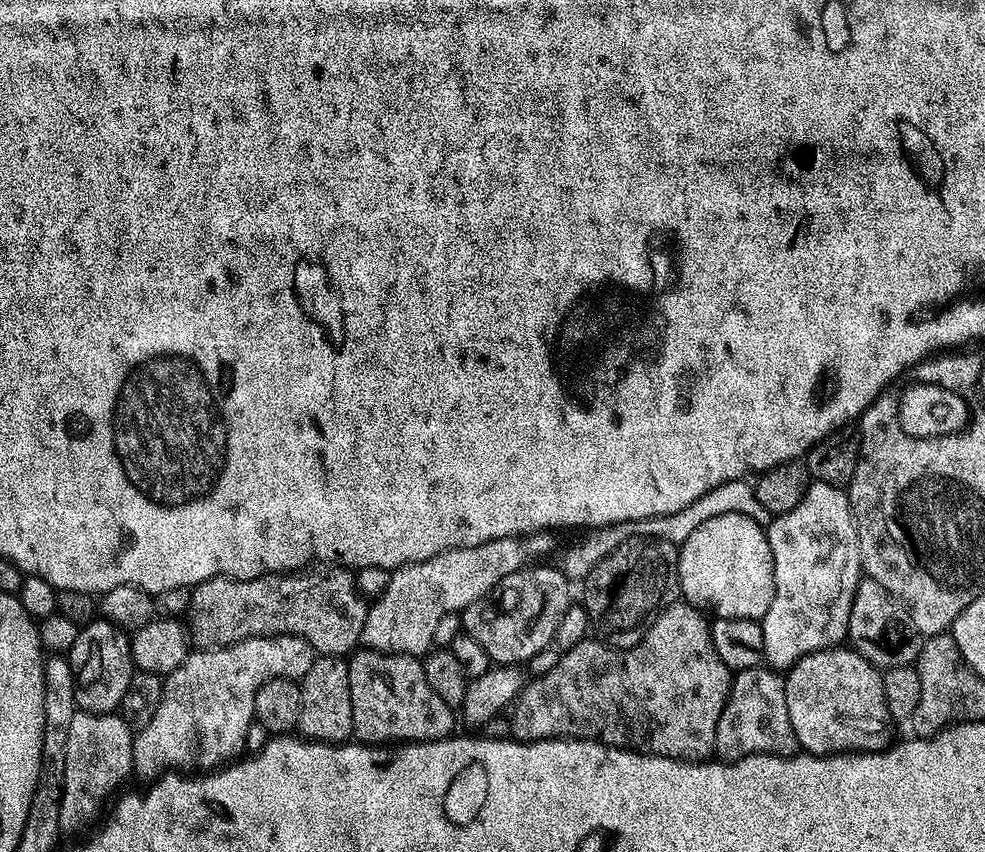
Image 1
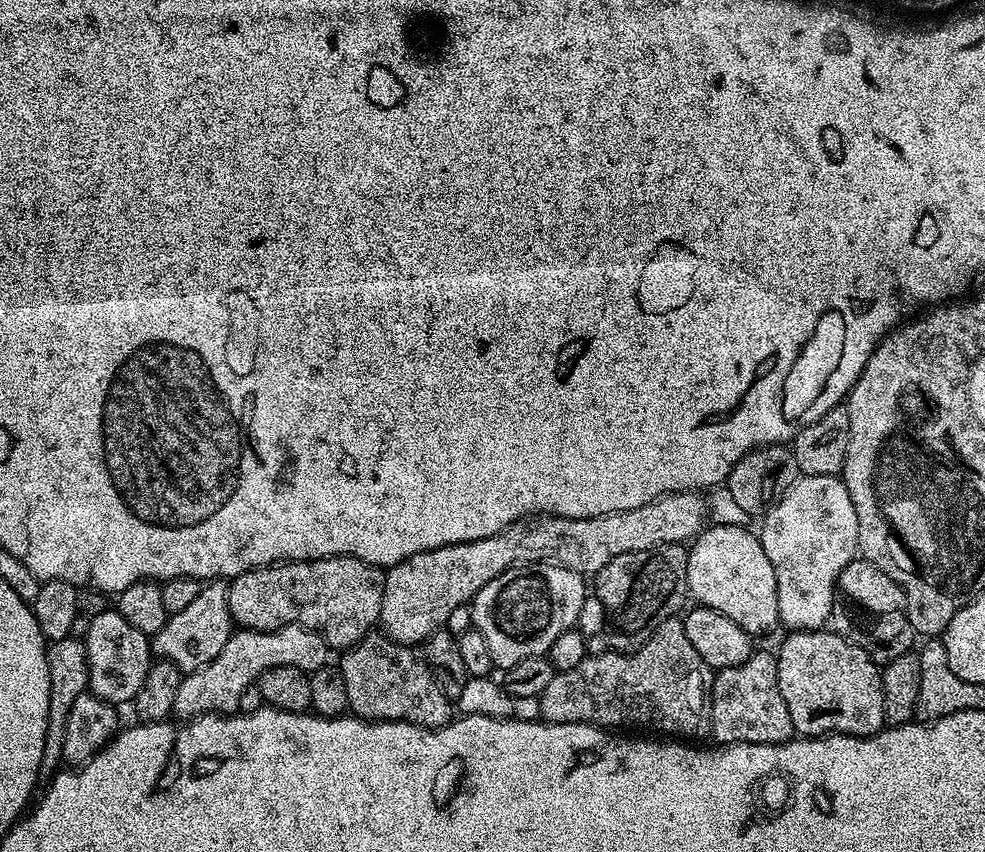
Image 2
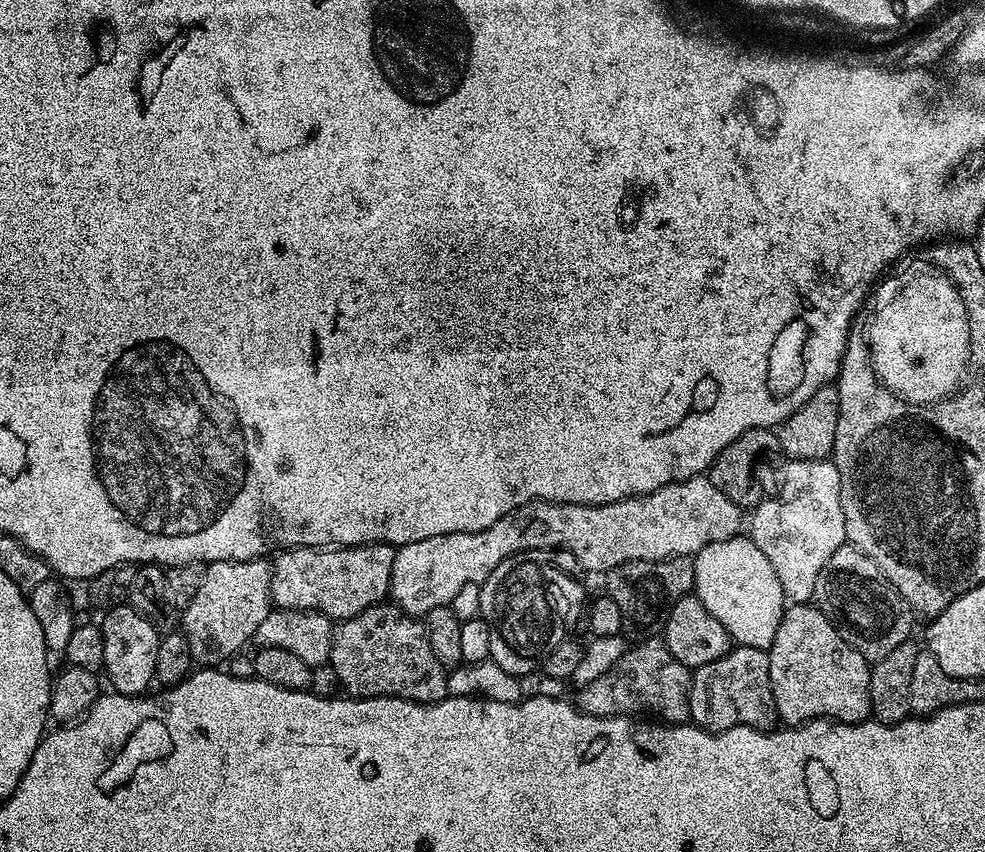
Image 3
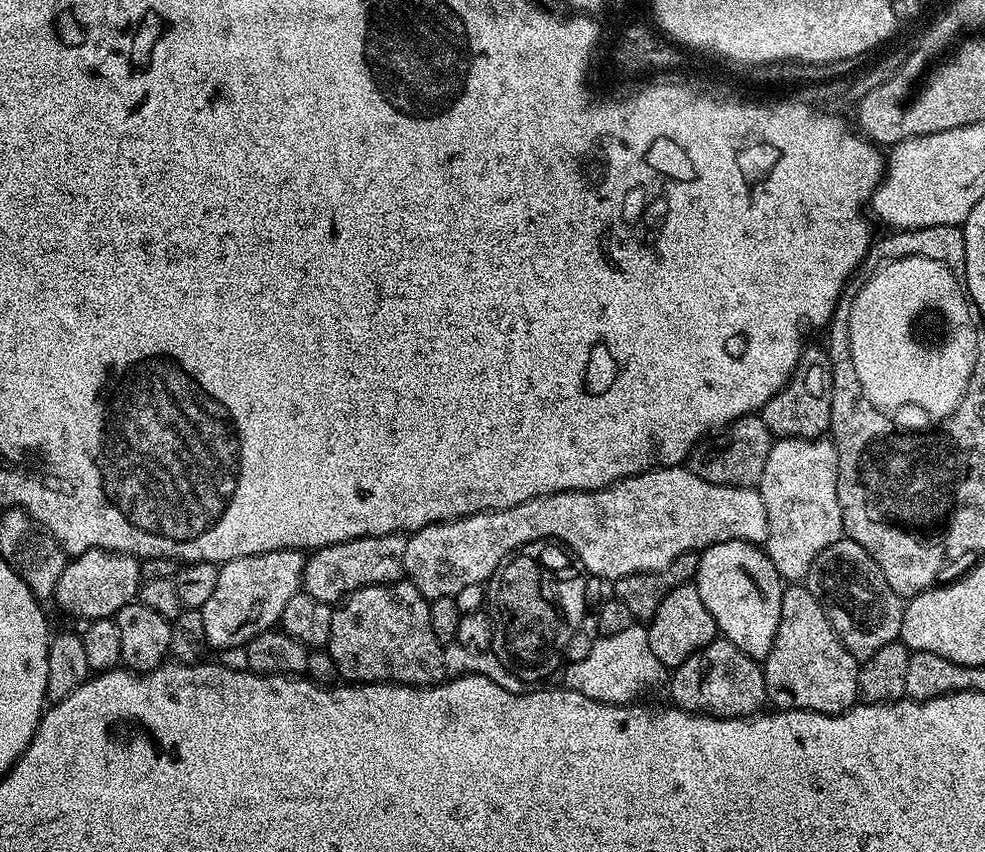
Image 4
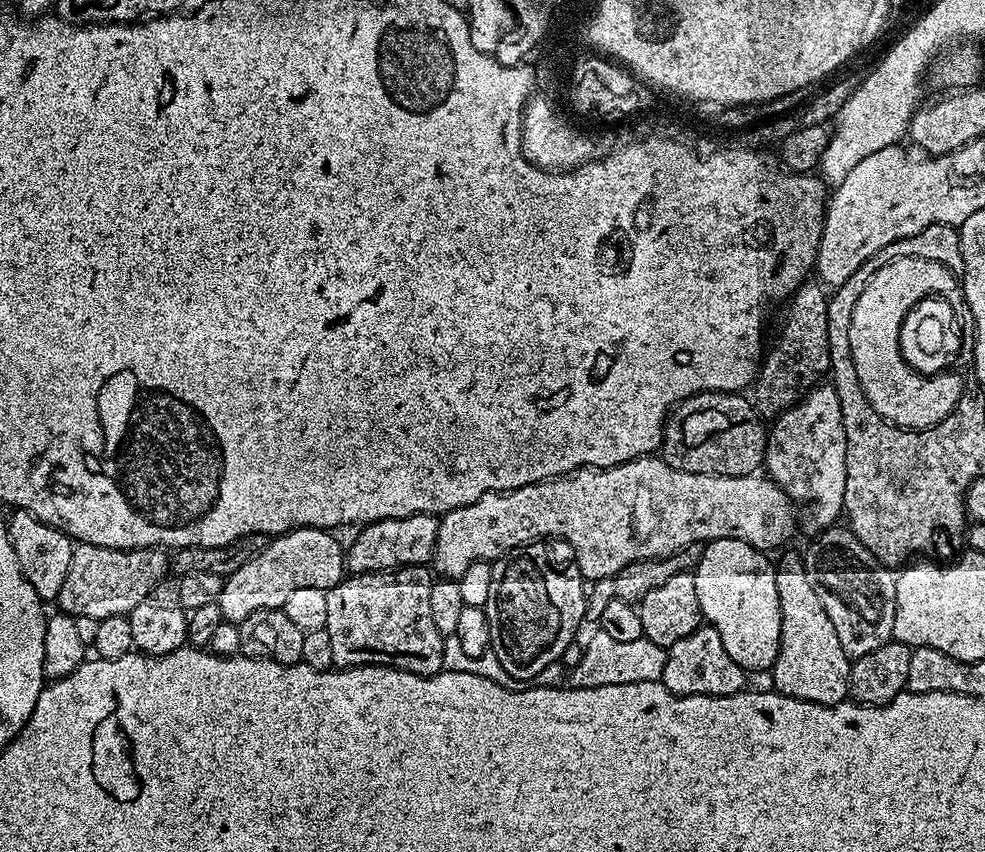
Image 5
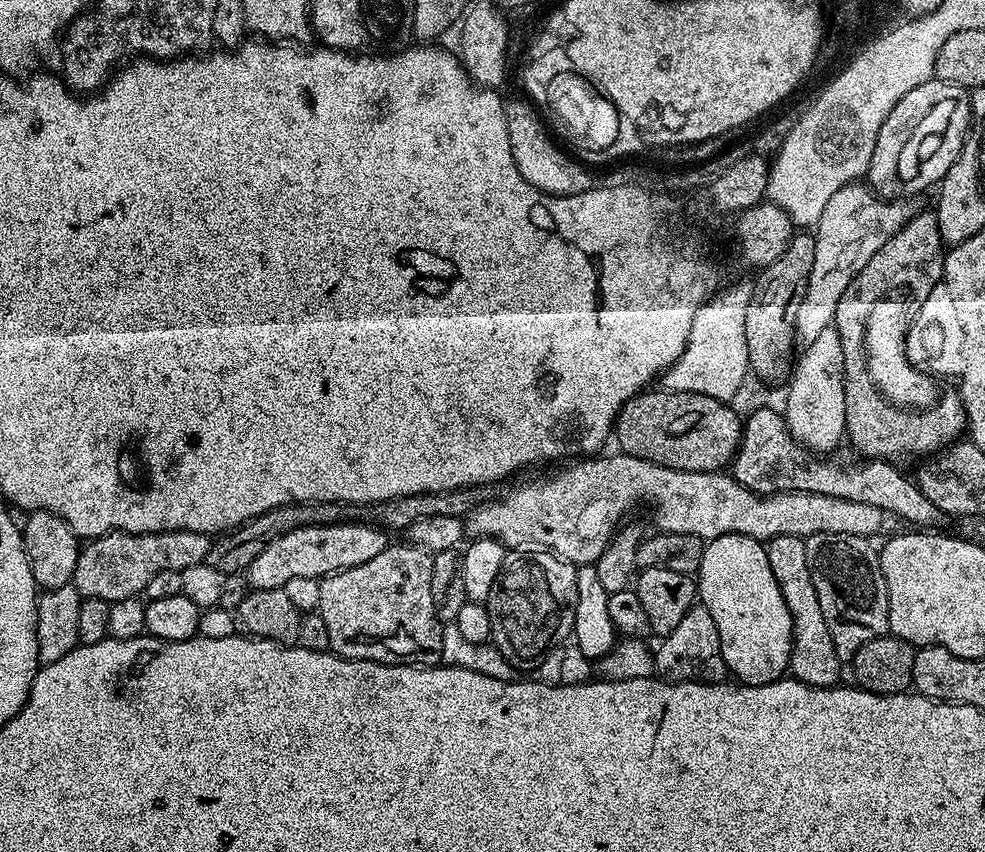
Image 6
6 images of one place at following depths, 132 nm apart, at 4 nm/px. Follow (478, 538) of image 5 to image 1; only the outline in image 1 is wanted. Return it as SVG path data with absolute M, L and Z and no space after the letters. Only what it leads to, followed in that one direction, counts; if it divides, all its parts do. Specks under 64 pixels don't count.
M534 532L527 538L507 536L482 542L482 546L450 548L429 560L395 569L389 575L392 577L384 593L376 601L371 601L360 635L363 647L374 652L423 657L437 639L442 618L463 613L475 600L481 600L491 588L498 586L506 574L514 574L525 567L531 556L550 551L550 537L548 532Z

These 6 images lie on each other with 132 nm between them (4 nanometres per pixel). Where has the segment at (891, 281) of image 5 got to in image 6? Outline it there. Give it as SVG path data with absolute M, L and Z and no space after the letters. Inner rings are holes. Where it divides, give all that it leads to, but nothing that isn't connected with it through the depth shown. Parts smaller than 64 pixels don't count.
M880 304L874 308L870 322L884 322L884 315L888 316L886 324L868 324L866 342L862 342L860 349L860 364L864 364L864 376L868 376L868 384L876 388L876 396L892 408L892 412L901 414L915 411L924 411L934 404L938 398L938 391L933 384L935 381L926 373L912 366L906 356L904 341L907 328L902 326L902 316L894 304ZM884 306L888 306L884 310Z

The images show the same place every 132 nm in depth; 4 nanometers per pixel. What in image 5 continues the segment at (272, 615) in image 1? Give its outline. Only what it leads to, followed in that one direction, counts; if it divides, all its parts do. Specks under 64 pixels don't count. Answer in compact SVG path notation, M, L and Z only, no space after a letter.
M414 514L406 518L376 520L359 529L352 548L346 552L346 568L349 573L391 572L394 568L405 568L411 564L427 565L434 554L439 519L430 514Z

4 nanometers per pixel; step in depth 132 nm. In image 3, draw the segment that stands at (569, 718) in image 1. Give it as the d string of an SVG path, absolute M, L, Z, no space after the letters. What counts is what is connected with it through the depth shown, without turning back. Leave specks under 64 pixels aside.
M640 642L637 648L629 647L622 655L600 678L595 678L589 684L583 685L579 689L580 693L574 697L575 703L578 705L581 712L586 712L590 716L631 716L633 718L639 717L641 714L648 714L644 712L653 712L653 717L659 718L665 725L671 726L673 724L686 724L689 723L690 717L688 715L688 682L690 679L690 670L686 666L682 666L682 662L678 662L674 658L674 654L670 654L668 647L663 642L656 642L656 644L648 644L652 642Z

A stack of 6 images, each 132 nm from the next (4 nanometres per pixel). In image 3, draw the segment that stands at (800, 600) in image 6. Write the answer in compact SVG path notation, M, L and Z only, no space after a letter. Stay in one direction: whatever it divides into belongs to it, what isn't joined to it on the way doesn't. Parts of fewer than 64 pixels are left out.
M789 603L782 622L778 622L778 634L766 651L776 715L785 725L807 724L817 718L862 724L872 716L869 660L844 641L815 603Z

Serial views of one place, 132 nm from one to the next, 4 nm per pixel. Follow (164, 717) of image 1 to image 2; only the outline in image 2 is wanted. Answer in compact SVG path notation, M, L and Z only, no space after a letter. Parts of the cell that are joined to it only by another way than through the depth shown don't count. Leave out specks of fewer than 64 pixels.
M287 624L273 632L251 630L233 631L222 654L196 672L187 673L178 686L178 698L174 698L173 713L180 718L205 714L232 714L239 709L243 691L257 683L266 670L274 666L294 666L304 672L314 673L329 663L330 649L321 633L304 628L300 624Z

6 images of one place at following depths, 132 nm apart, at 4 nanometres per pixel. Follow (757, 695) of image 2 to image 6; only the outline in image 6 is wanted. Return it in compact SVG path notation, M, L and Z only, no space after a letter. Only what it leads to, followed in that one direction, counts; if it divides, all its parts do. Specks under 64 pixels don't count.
M697 602L693 604L690 610L686 610L686 618L682 618L682 622L678 622L678 627L670 630L668 636L663 637L659 641L658 646L655 645L655 675L669 682L691 682L694 684L719 684L729 675L729 670L724 664L722 658L722 646L718 638L718 626L714 622L714 618L710 614L710 610L704 608L703 603Z

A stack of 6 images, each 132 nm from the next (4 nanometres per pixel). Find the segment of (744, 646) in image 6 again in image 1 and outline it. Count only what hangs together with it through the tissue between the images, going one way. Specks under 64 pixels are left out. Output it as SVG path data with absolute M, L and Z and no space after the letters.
M730 513L721 514L716 518L711 518L708 522L703 522L688 538L679 545L680 557L677 555L674 560L674 576L678 581L678 592L681 592L683 599L691 604L693 608L707 610L716 618L734 618L735 620L758 620L763 621L766 610L774 598L774 561L770 554L770 542L766 528L755 521L754 518L747 517L746 514Z

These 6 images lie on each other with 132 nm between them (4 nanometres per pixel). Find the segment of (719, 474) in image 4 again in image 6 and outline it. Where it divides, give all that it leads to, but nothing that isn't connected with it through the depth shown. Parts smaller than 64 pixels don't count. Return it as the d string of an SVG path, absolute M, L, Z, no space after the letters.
M645 390L630 398L616 416L614 440L620 443L621 453L637 456L646 462L666 466L683 472L719 472L731 465L740 448L742 416L732 409L731 403L715 400L706 394Z

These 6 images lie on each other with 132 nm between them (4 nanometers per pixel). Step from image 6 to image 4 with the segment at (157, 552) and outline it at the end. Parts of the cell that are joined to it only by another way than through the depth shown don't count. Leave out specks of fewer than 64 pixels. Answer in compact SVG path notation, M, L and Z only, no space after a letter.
M95 548L94 550L86 550L81 556L73 556L65 563L62 575L58 577L58 586L56 587L56 595L54 597L54 604L57 604L64 612L69 612L69 617L72 618L88 618L90 620L106 620L115 617L118 610L122 610L122 606L133 603L137 599L142 583L141 577L141 561L135 555L127 552L108 552L104 548Z

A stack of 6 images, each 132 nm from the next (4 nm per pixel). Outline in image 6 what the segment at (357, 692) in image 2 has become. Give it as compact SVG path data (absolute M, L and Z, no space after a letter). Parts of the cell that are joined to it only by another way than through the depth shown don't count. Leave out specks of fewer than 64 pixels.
M411 542L403 543L389 543L370 562L320 580L318 611L330 634L331 651L337 656L345 660L377 660L379 664L441 663L444 629L434 614L434 598L430 595L433 553Z

